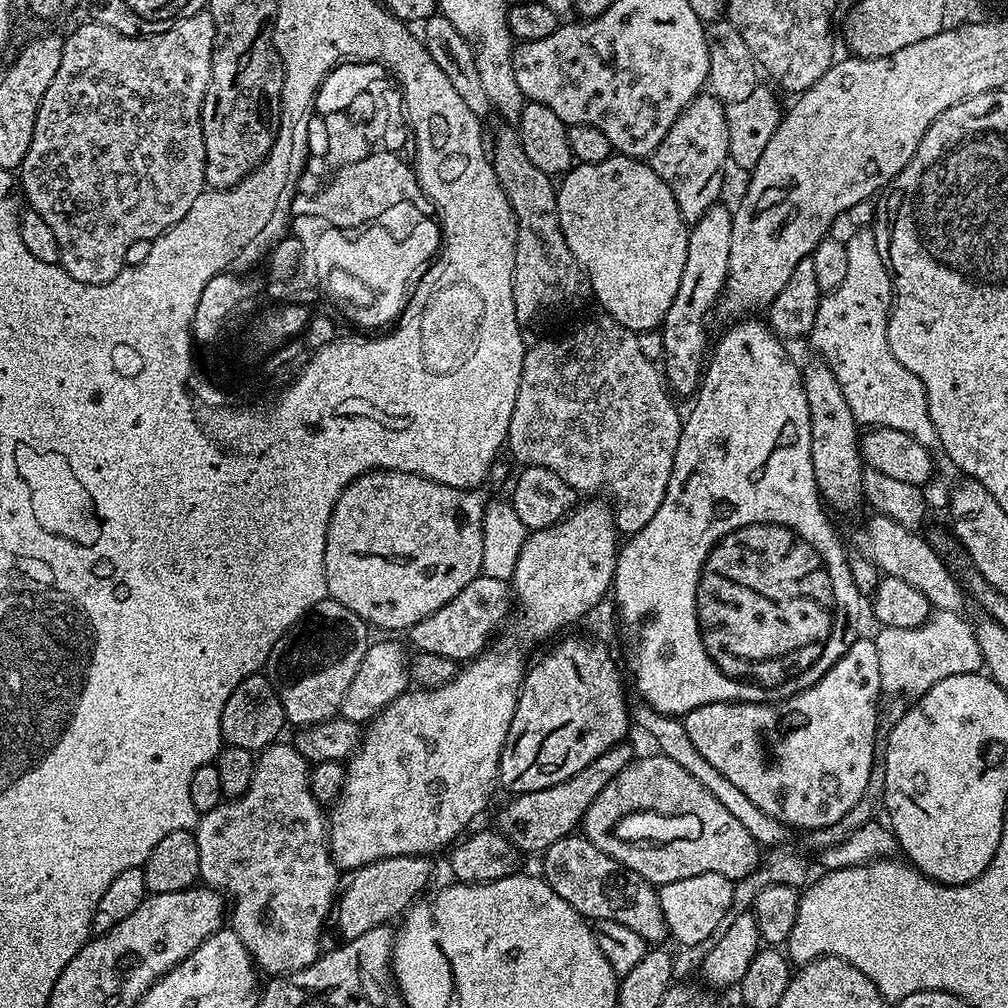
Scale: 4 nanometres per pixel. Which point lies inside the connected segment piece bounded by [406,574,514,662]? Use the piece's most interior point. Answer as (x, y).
(464, 627)

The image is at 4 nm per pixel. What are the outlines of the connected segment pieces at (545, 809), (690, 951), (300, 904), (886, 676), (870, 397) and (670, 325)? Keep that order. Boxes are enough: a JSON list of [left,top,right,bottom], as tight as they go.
[[495,742,638,853],[671,844,812,982],[194,743,338,976],[874,611,984,698],[810,228,940,450],[662,202,733,397]]

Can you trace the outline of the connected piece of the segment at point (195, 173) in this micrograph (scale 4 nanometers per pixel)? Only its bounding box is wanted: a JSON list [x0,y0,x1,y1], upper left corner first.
[18,10,216,284]

